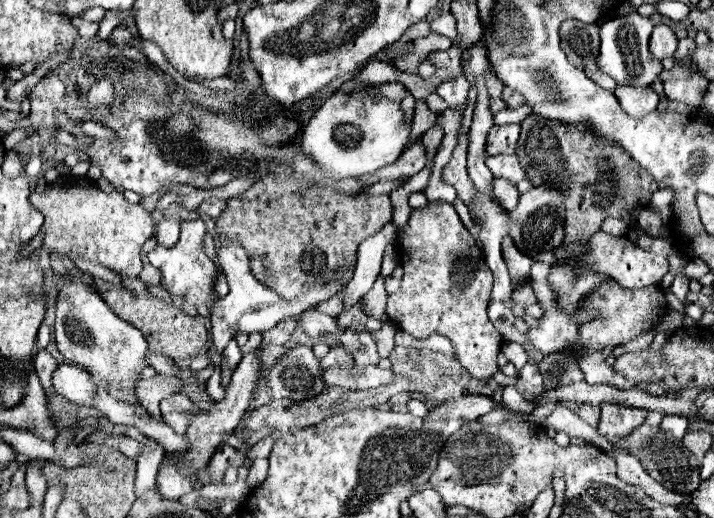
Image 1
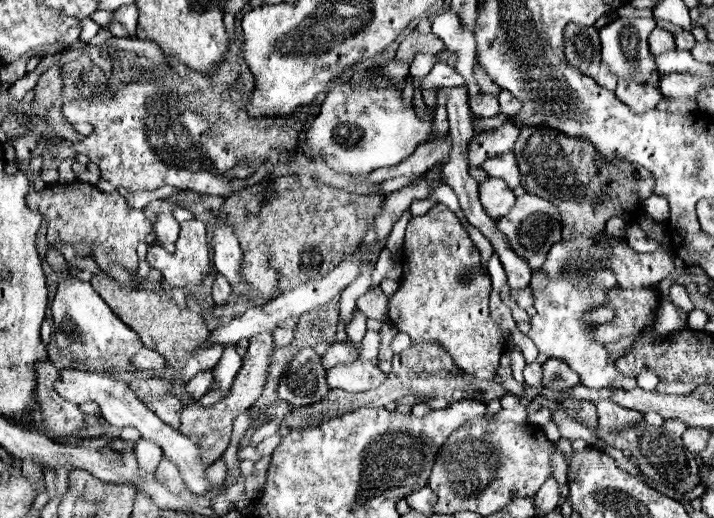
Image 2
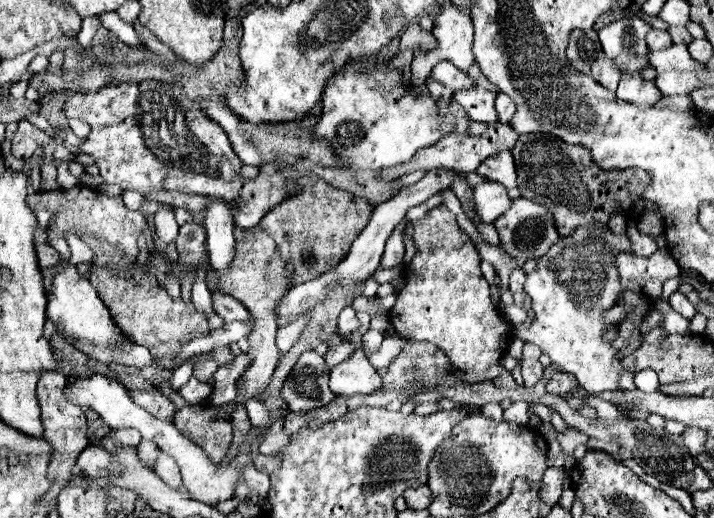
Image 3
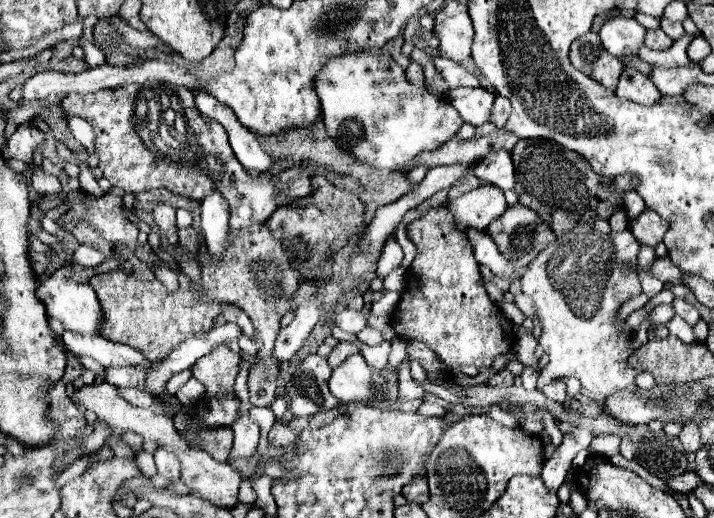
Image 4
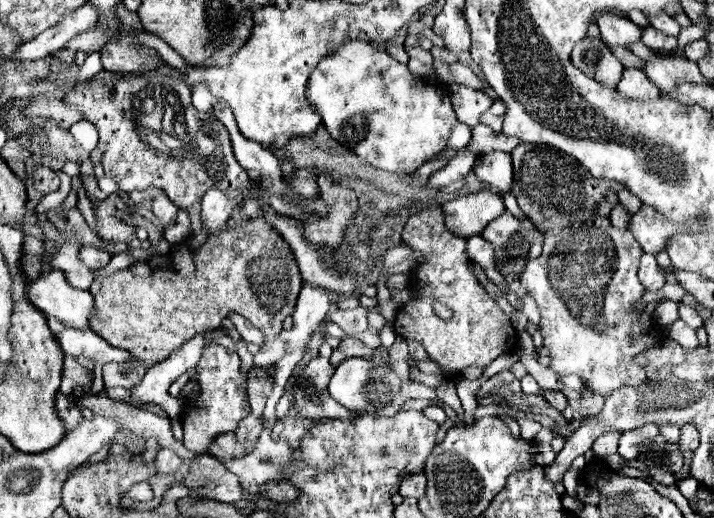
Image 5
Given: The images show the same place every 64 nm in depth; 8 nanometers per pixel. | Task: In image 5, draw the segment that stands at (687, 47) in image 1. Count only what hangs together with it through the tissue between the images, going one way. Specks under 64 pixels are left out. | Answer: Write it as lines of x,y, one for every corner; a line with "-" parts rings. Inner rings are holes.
660,12
660,14
654,14
654,16
646,14
646,16
648,16
648,22
650,22
652,28
656,28
656,30
660,30
664,34
670,34
670,36
678,36
680,24
674,18
670,18
666,12

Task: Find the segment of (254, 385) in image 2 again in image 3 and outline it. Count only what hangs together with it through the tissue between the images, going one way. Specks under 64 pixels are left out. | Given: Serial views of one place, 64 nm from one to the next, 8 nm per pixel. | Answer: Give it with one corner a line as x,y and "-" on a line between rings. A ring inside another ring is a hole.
256,232
252,238
240,242
236,240
234,248
234,262
226,272
210,270
206,276
206,284
210,292
224,292
236,298
244,304
244,308
254,318
254,330
252,330
252,343
250,343
249,356
252,358
252,366
244,372
244,392
238,392
238,398
232,402
232,410
238,410
244,406
244,402
254,400
256,394
270,382
274,368
278,364
278,348
274,344
276,336
276,310
278,302
288,294
290,290
290,278
286,272
286,262
280,258
276,250
276,242
266,232
-
184,406
176,412
174,424
186,436
192,438
214,462
222,462
232,444
232,426
228,420
214,420
210,414
218,408

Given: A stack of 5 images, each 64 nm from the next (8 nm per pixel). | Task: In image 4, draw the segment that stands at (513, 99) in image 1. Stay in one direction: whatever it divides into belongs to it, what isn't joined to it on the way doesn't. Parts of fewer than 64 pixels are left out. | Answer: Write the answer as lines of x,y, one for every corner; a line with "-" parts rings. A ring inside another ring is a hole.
496,96
494,106
492,106
492,118
490,118
490,122
494,126
498,126
498,128
504,128
508,116
510,116
510,100
506,100
502,96

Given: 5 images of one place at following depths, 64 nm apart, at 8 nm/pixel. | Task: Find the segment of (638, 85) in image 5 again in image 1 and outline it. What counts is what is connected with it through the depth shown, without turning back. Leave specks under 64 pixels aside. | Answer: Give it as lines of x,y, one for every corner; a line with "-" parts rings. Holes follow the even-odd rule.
618,86
616,98
620,100
622,108
630,116
644,116
648,112
654,112
658,106
658,94
652,88
636,88
636,86

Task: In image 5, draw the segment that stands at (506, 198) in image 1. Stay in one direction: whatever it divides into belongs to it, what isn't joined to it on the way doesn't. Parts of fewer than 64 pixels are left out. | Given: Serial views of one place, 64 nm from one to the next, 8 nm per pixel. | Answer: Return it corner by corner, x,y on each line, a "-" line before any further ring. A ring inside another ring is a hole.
488,190
460,196
442,206
446,228
458,238
472,238
504,212
504,200

